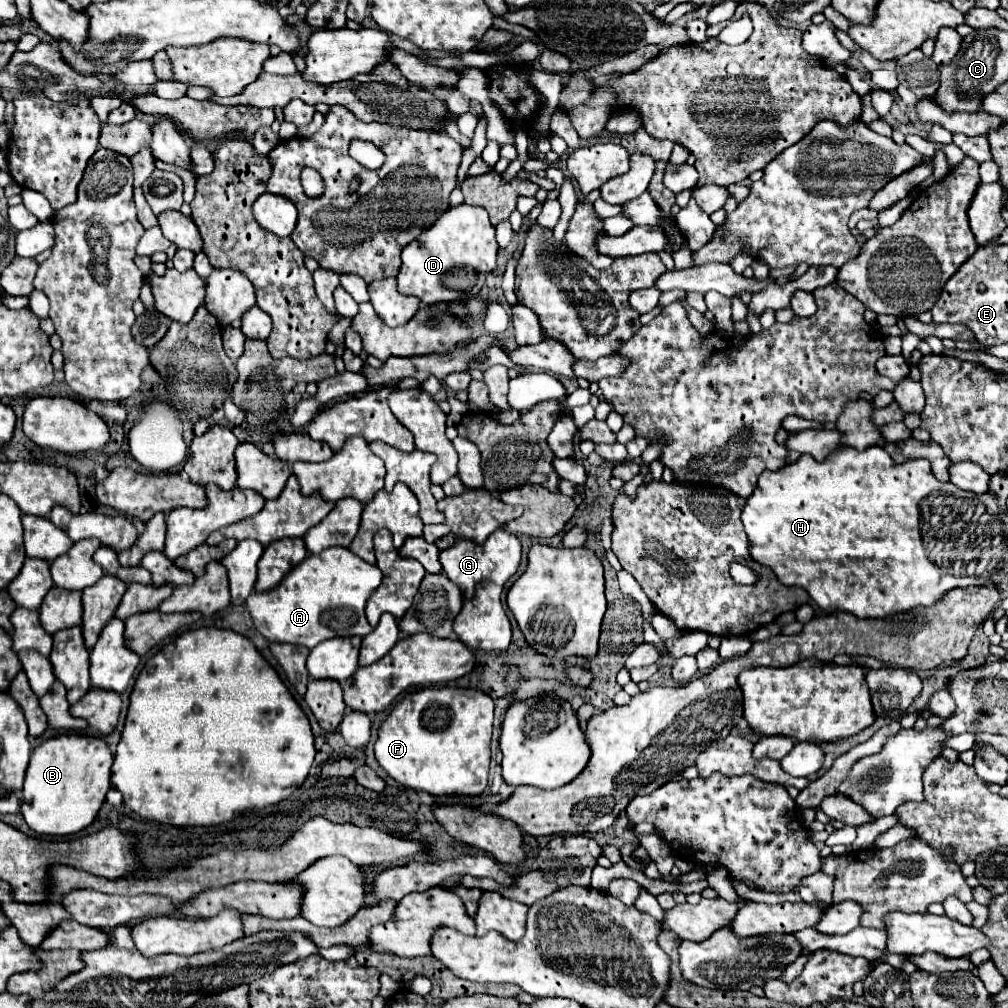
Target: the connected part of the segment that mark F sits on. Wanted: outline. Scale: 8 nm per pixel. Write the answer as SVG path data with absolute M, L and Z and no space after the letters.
M444 685L423 687L407 693L381 723L375 741L375 759L399 785L417 791L427 791L433 797L475 797L487 787L487 773L491 761L491 729L493 729L493 701L483 691Z

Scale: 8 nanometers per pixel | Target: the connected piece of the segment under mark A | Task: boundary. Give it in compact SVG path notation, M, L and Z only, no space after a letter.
M329 547L317 555L307 555L307 559L291 569L275 589L249 595L247 609L257 631L265 639L313 649L317 643L331 637L365 637L371 633L371 625L365 617L365 603L379 585L381 571L377 565L369 565L351 549Z

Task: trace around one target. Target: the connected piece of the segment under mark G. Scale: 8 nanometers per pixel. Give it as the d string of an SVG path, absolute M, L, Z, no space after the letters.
M493 531L483 545L473 545L471 541L459 539L453 547L441 551L441 567L443 573L461 589L463 607L455 617L453 631L459 641L463 641L469 649L483 651L505 651L511 641L511 623L501 605L503 585L513 577L521 563L521 541L505 531Z

